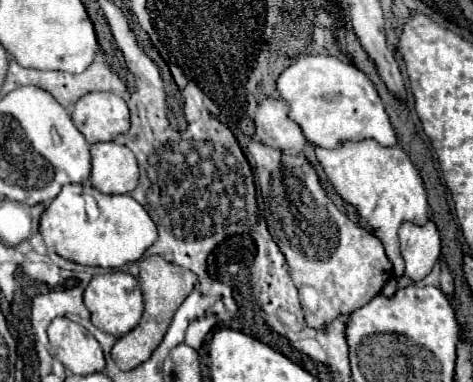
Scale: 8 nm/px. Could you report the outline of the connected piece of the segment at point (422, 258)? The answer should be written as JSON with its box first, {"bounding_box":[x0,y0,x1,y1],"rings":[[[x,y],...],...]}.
{"bounding_box":[399,219,441,281],"rings":[[[431,219],[425,225],[405,221],[399,229],[401,253],[405,259],[405,275],[413,281],[423,279],[441,255],[441,237]]]}

